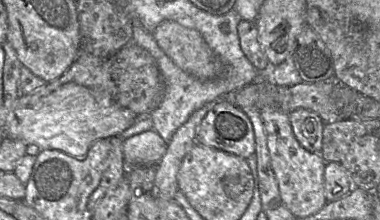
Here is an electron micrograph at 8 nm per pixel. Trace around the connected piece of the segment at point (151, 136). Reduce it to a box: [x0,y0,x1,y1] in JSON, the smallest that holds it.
[123,131,167,168]

